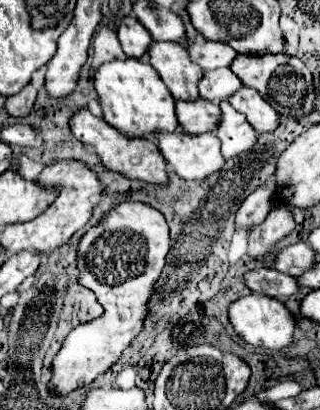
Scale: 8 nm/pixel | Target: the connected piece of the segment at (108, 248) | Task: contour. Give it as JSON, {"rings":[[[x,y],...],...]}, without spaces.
{"rings":[[[143,202],[119,204],[97,226],[85,232],[77,250],[79,282],[93,290],[105,308],[103,324],[101,318],[95,318],[93,322],[77,326],[65,338],[53,360],[51,388],[55,392],[67,394],[79,386],[87,386],[95,376],[107,372],[139,336],[149,316],[147,300],[155,292],[155,282],[161,276],[169,248],[171,238],[165,216]]]}

